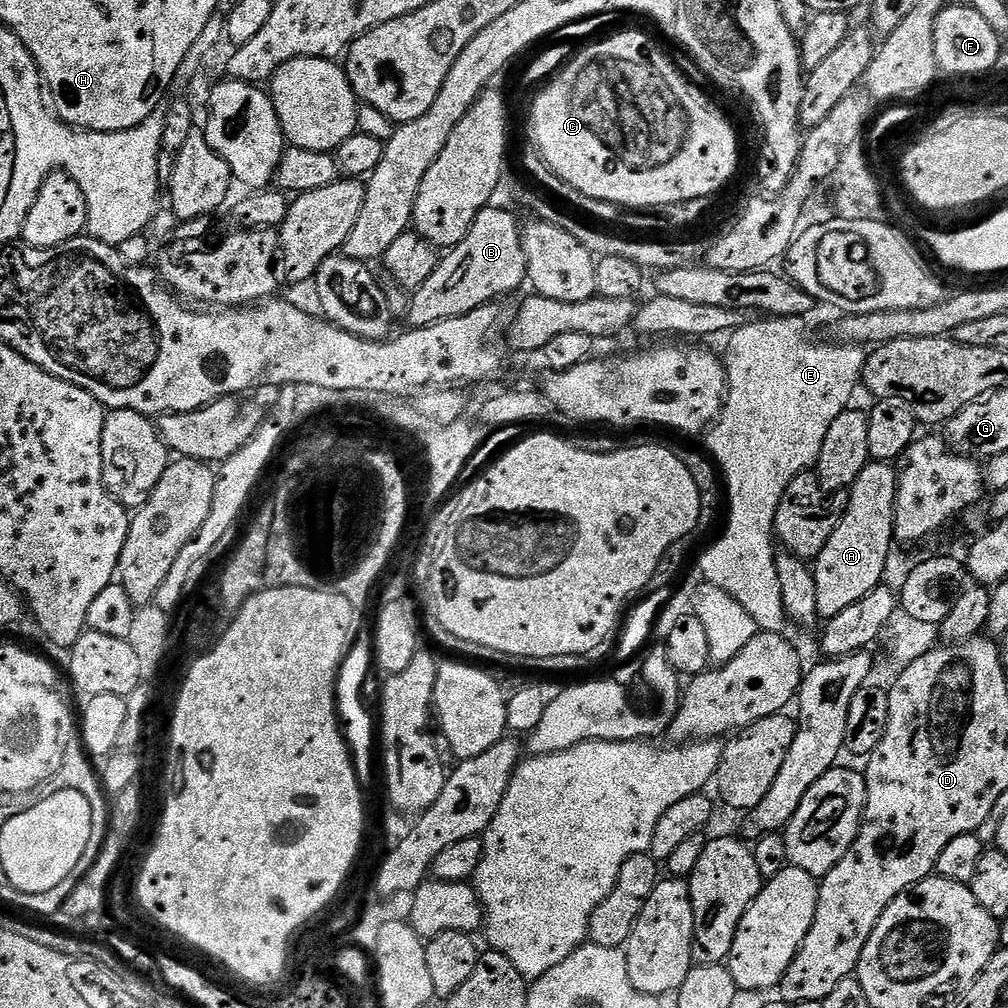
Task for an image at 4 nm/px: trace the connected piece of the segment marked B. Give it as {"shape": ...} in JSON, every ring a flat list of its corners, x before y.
{"shape":[[483,208,474,218,466,238,443,253,434,274,411,293,407,323,413,328,425,328,440,320,469,316,483,304,499,301,508,296,528,279,528,263,524,253,524,240,520,237,521,221,504,208]]}

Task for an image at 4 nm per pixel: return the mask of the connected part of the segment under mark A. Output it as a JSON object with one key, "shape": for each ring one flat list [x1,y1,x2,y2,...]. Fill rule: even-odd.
{"shape":[[870,462,852,483,844,517,838,522,834,534,830,534,830,542,826,542,822,554,816,556,812,568,818,590,816,615,821,621,834,618,834,614,866,598,866,594,885,579,884,571,888,568,888,555,892,552,896,530,892,519,897,475,897,469,891,463]]}

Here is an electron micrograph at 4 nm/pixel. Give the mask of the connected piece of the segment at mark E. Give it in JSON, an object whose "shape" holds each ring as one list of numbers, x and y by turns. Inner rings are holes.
{"shape":[[799,316,752,318,727,337,728,353,722,356,726,369,724,407,706,432,707,451,718,465,726,485,728,525,720,540,699,553,700,572,707,583,726,590,726,594,754,618,761,632,783,633,786,625,782,586,778,586,777,549,772,548,776,511,782,494,786,494,786,486,794,482,799,472,809,471,815,465,822,442,826,442,830,422,853,403,856,384,858,388,864,375,866,352,863,347,839,342,823,344,808,333,804,323]]}

